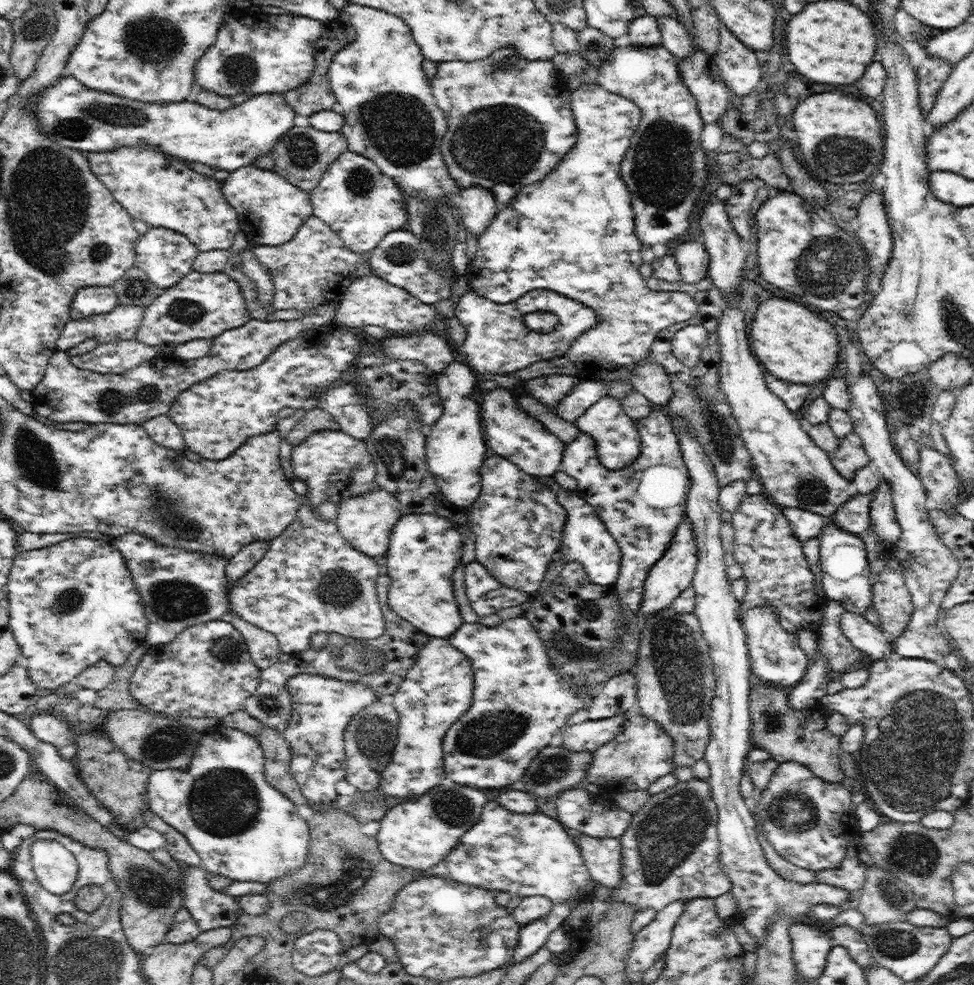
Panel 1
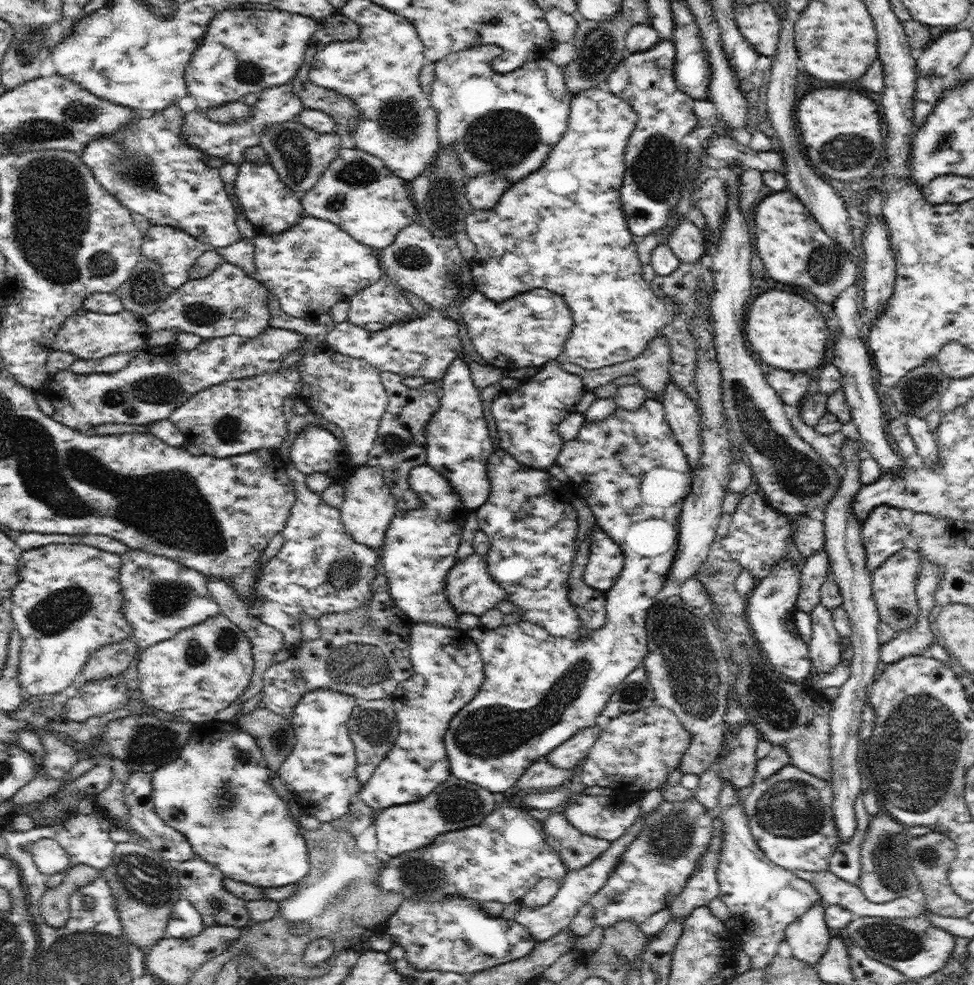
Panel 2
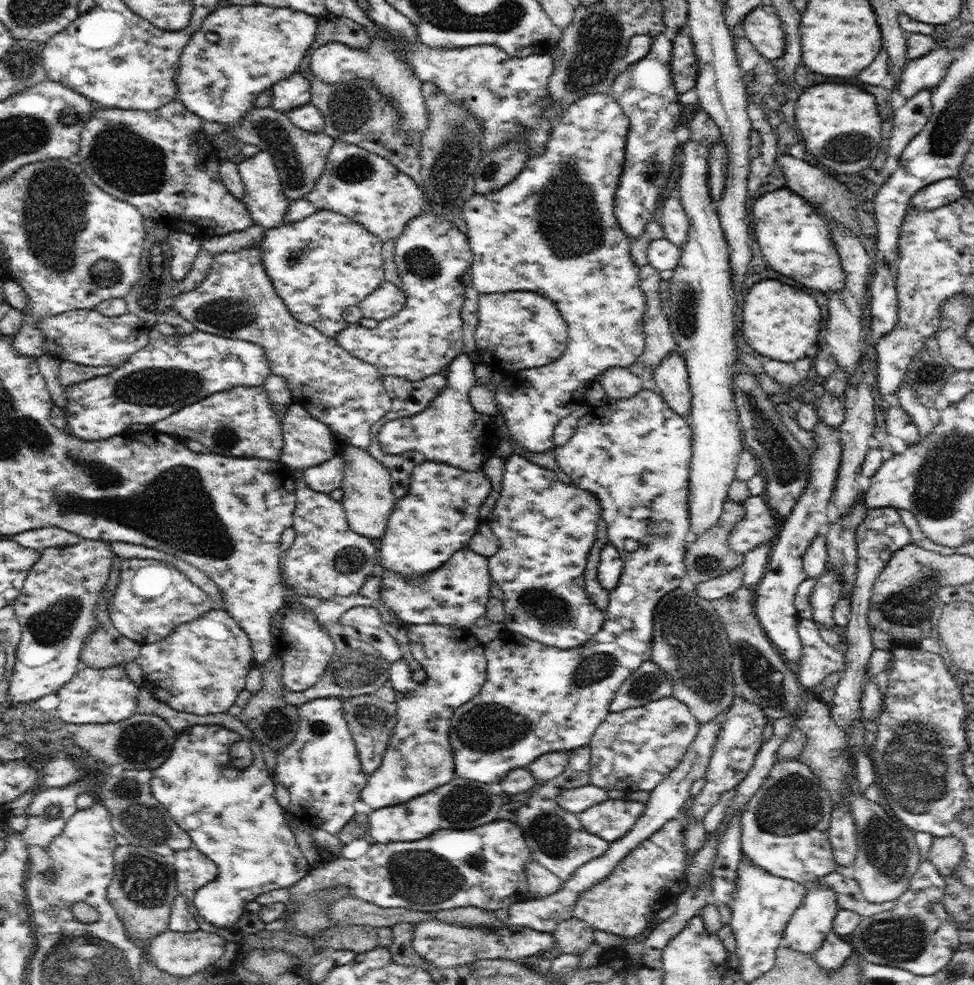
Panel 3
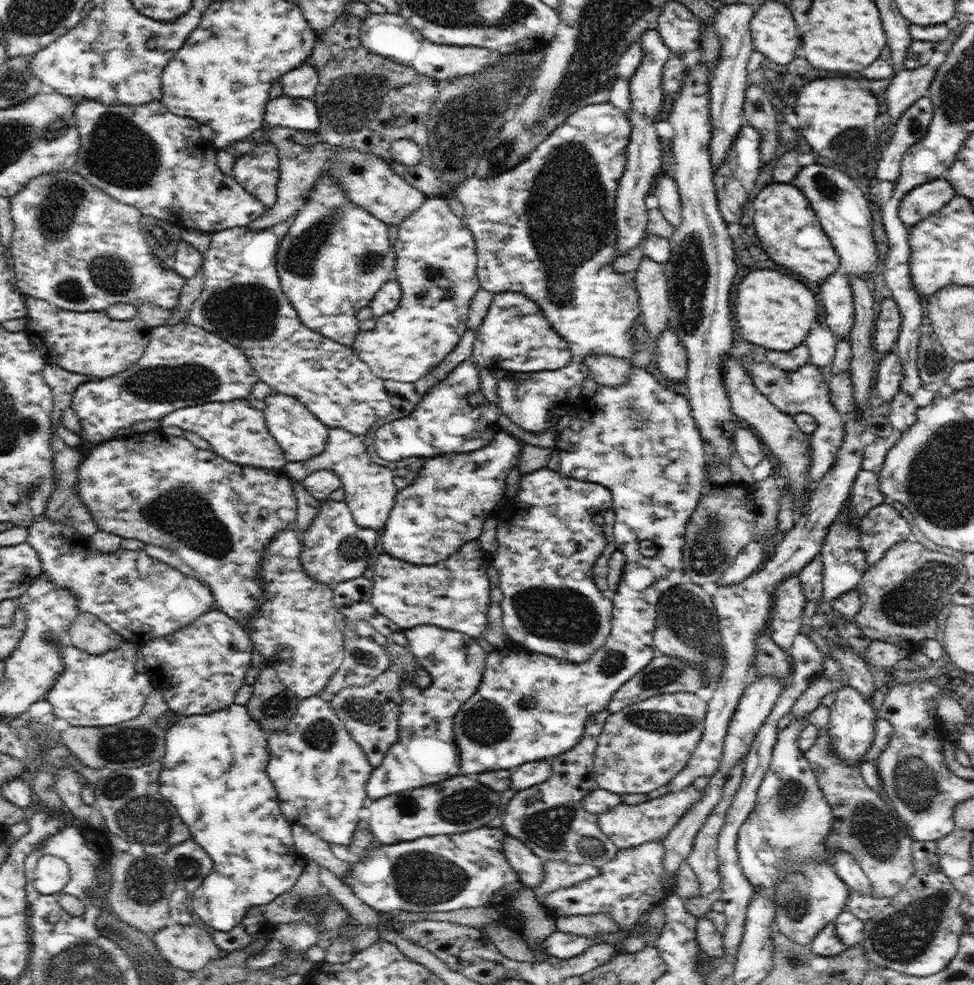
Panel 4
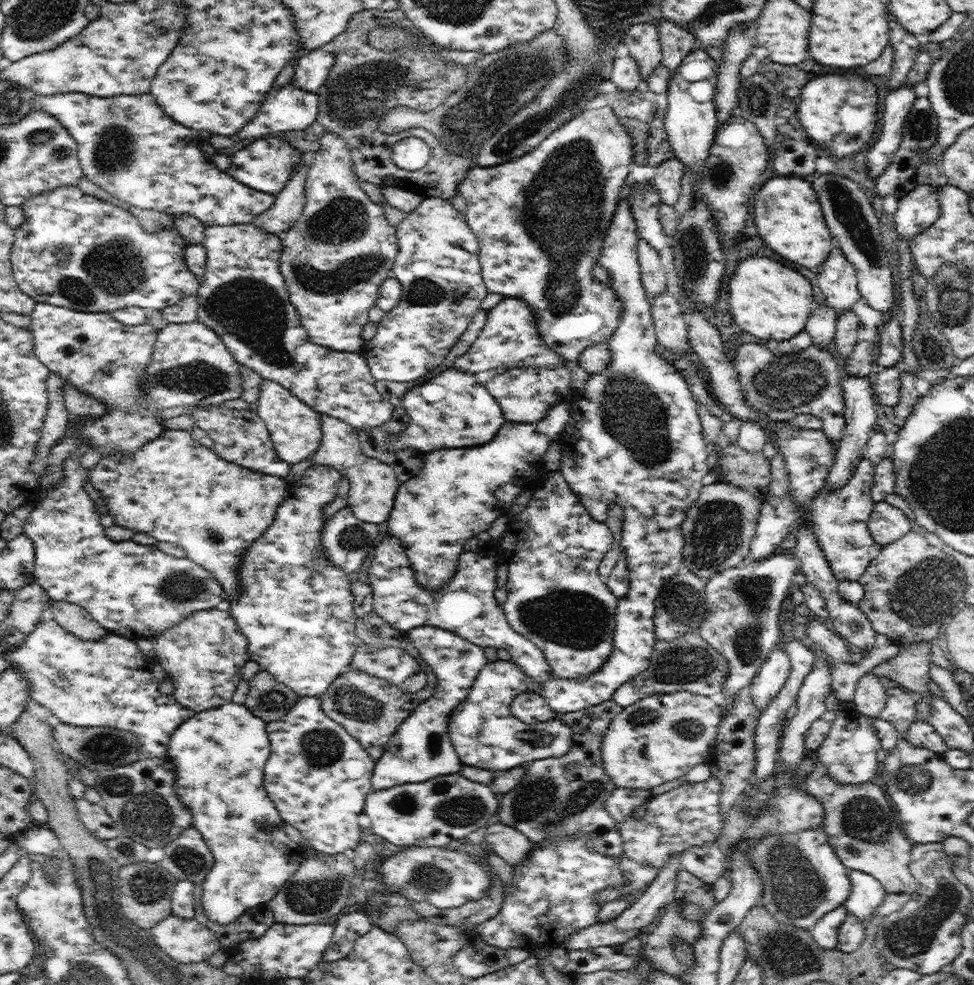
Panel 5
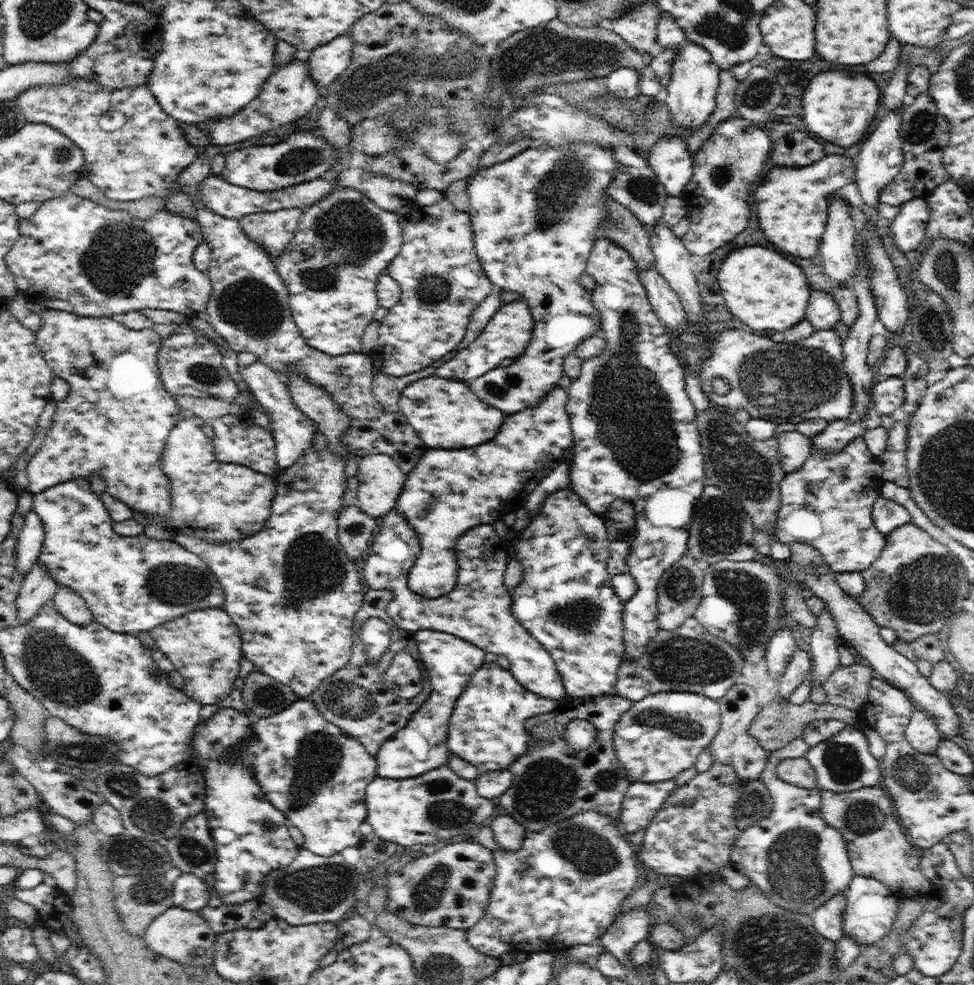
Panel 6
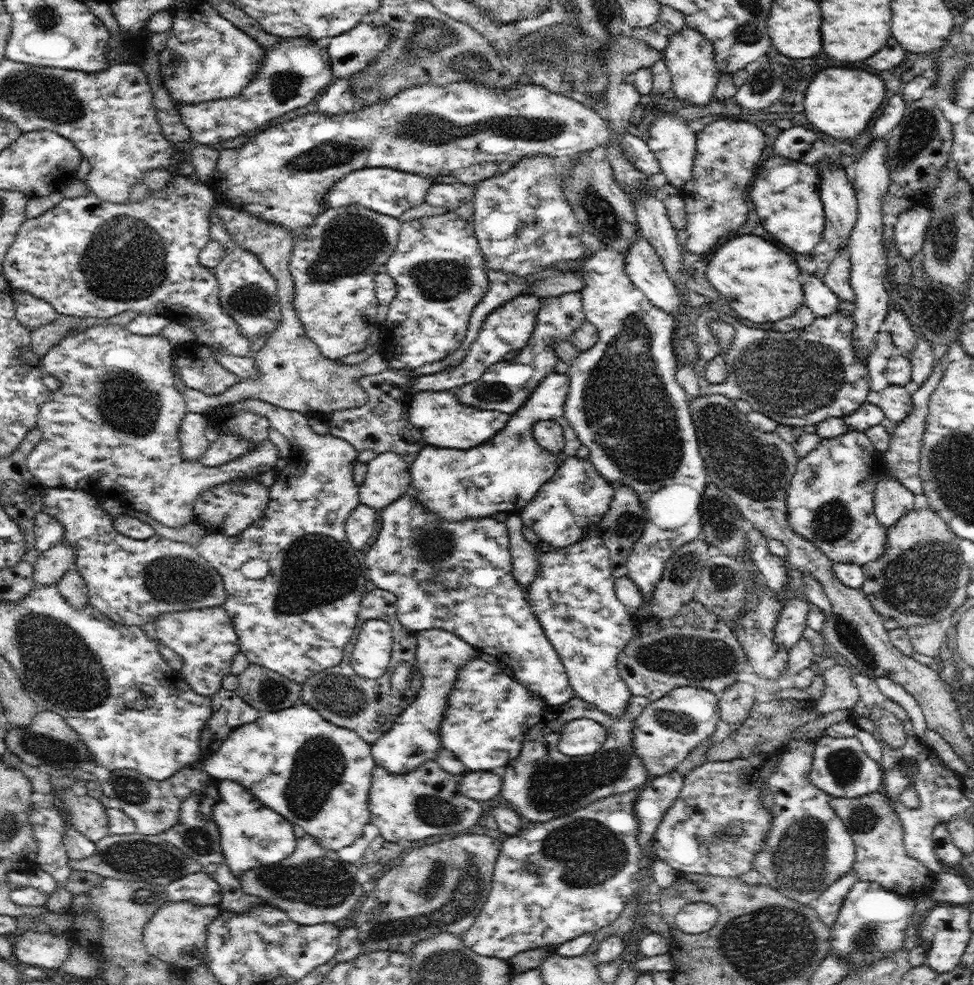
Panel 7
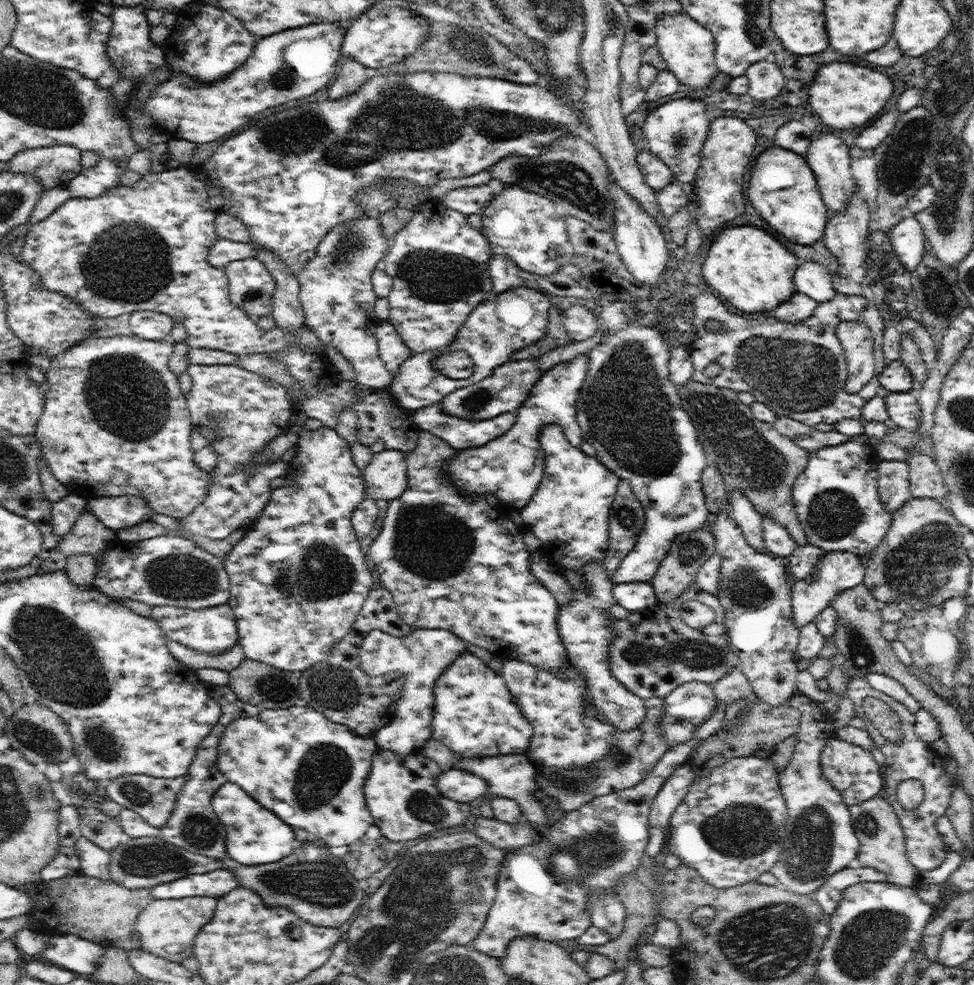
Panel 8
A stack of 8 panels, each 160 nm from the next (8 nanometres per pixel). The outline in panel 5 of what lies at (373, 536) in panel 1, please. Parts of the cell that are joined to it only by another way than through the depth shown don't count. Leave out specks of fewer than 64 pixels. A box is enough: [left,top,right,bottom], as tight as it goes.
[313,414,402,525]

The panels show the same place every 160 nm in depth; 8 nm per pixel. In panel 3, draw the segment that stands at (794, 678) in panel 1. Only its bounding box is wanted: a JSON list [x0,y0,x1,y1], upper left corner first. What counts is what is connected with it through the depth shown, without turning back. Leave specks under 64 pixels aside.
[752,420,842,668]

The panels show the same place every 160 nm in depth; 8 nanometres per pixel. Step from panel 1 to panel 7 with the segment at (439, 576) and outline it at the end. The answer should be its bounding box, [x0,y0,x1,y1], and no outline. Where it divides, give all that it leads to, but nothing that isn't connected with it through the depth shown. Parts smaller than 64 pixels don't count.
[409,371,581,521]

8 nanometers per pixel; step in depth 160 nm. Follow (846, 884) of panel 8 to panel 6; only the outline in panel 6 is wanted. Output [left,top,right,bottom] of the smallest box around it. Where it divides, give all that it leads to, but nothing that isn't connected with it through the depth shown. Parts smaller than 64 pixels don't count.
[812,894,847,942]

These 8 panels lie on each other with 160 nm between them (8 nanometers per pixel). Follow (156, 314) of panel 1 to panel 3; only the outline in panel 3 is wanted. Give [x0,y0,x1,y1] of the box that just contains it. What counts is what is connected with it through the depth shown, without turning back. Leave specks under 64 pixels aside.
[171,242,391,450]

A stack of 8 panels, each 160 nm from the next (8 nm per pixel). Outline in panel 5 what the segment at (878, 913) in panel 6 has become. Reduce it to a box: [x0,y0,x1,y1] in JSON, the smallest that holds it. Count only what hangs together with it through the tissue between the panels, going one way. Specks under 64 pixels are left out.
[845,870,887,922]

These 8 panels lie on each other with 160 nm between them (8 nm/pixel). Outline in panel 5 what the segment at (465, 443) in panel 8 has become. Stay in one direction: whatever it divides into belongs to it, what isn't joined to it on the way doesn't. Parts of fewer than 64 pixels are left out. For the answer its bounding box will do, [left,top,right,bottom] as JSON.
[387,366,505,454]

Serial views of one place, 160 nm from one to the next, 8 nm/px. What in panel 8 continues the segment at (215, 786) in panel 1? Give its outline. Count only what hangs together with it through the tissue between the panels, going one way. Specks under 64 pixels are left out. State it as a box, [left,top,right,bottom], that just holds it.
[212,782,298,866]

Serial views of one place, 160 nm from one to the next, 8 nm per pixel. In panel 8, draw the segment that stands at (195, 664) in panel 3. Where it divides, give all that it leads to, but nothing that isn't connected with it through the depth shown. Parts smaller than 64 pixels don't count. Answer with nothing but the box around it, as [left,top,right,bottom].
[151,603,239,654]

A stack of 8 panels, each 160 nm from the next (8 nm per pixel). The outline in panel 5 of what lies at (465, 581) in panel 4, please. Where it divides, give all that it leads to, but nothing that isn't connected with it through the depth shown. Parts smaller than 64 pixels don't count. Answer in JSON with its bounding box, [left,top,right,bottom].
[367,531,553,682]

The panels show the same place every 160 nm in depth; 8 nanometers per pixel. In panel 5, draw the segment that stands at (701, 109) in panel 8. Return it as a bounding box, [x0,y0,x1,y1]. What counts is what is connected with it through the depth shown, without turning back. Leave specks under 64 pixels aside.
[652,156,685,206]

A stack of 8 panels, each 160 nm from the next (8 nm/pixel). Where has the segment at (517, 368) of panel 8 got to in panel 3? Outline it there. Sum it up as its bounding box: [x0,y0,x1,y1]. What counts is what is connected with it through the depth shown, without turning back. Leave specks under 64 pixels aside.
[462,93,646,453]

